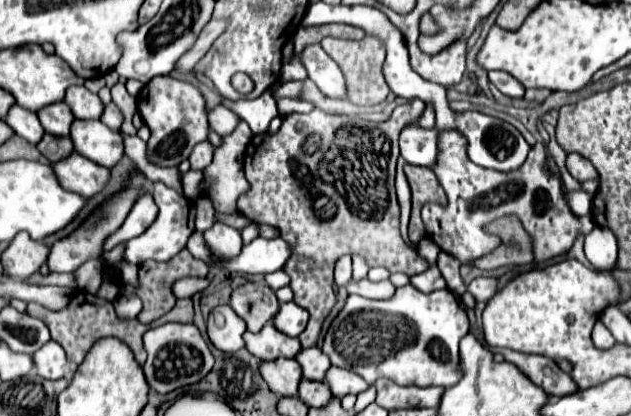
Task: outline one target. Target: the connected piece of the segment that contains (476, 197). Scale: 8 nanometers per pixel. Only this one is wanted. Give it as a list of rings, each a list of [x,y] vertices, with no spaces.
[[[457,129],[441,133],[433,173],[445,189],[449,203],[447,207],[435,203],[423,207],[423,223],[427,237],[435,241],[441,251],[453,255],[455,259],[459,259],[459,263],[467,265],[495,251],[501,245],[501,237],[485,233],[483,227],[501,215],[515,213],[533,241],[533,263],[545,263],[551,257],[567,253],[577,233],[587,235],[595,227],[595,223],[589,217],[575,217],[571,213],[561,191],[561,181],[553,173],[543,171],[545,161],[545,147],[541,143],[535,143],[521,169],[513,173],[499,173],[479,167],[469,159],[467,139],[463,133],[459,133]]]

